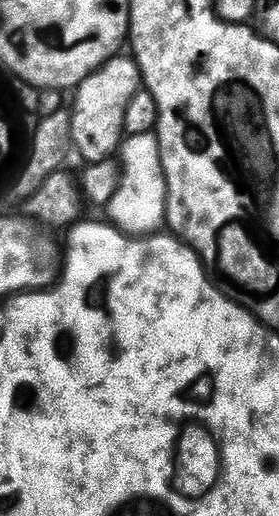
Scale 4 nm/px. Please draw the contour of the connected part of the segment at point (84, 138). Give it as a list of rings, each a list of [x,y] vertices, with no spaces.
[[[117,54],[111,60],[100,67],[94,74],[90,74],[81,82],[80,87],[75,89],[76,101],[71,101],[70,115],[72,117],[72,148],[80,151],[80,156],[88,164],[97,164],[103,160],[111,160],[117,155],[126,133],[124,123],[126,122],[126,110],[134,102],[134,96],[142,90],[142,77],[140,67],[135,59],[128,54]]]

